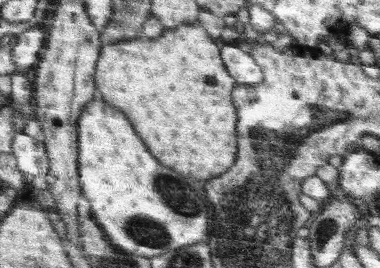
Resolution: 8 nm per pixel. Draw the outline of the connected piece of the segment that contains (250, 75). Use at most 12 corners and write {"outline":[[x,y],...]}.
{"outline":[[236,43],[223,44],[223,58],[238,84],[256,85],[264,72]]}

